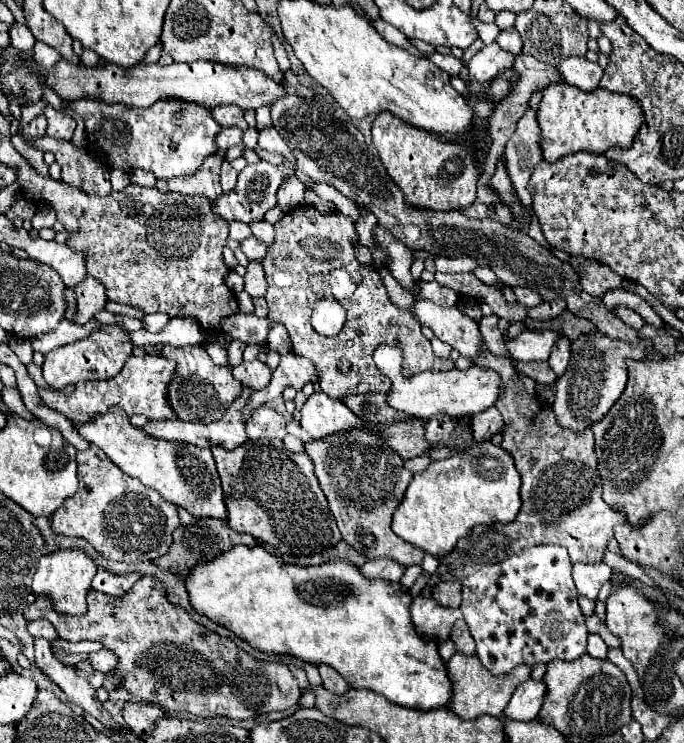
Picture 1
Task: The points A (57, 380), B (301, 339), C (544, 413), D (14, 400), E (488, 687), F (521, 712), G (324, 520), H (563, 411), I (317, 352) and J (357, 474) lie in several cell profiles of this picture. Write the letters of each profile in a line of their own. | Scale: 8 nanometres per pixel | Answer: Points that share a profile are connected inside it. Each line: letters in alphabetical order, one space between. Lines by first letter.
A
B I
C
D
E
F
G
H
J

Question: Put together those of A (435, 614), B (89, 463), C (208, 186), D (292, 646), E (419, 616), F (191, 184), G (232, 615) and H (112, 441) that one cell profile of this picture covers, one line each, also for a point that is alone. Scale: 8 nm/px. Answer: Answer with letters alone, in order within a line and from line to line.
A E
B
C F
D G
H

